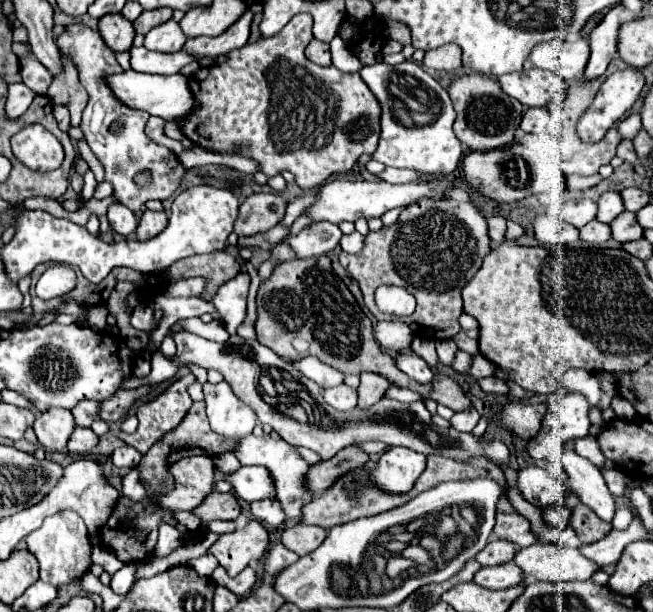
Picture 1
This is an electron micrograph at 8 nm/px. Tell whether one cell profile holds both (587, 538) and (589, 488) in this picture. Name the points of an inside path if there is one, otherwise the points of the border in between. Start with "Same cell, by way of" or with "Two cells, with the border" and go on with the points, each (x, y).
Two cells, with the border (577, 501), (588, 506), (602, 520), (613, 523)

